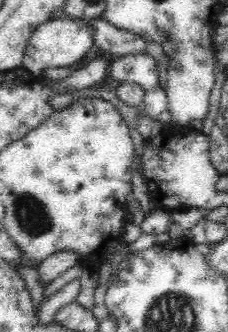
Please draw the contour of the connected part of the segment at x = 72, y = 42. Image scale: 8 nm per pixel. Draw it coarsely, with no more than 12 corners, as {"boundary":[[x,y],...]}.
{"boundary":[[55,18],[29,38],[22,67],[79,62],[94,44],[91,18]]}

